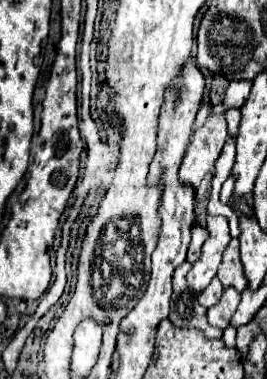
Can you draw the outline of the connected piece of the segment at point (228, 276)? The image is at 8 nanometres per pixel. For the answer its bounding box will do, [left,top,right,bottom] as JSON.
[217,238,249,292]

